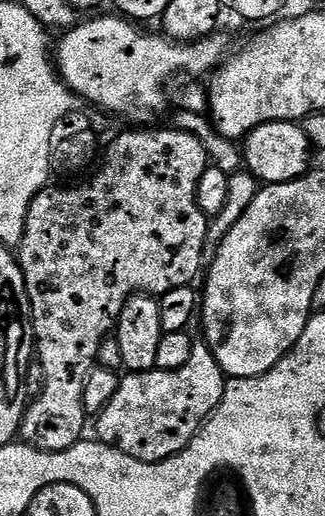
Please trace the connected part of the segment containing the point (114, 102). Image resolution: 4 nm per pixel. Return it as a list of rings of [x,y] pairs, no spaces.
[[[99,16],[72,26],[62,35],[59,46],[57,42],[59,77],[82,101],[84,98],[111,114],[120,114],[131,124],[154,123],[151,121],[166,106],[168,109],[169,94],[163,91],[163,82],[169,81],[175,70],[188,70],[191,76],[207,76],[228,53],[227,42],[219,32],[186,42],[172,40],[159,32],[150,34],[147,28],[123,16],[95,17]]]

